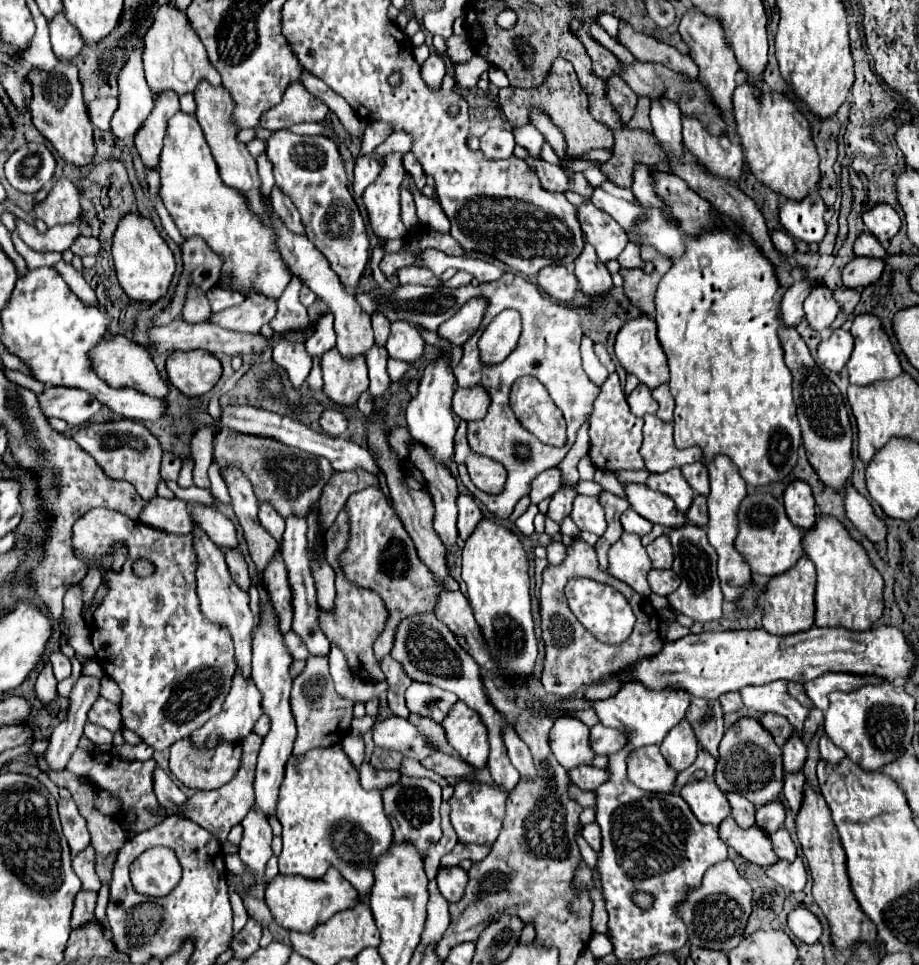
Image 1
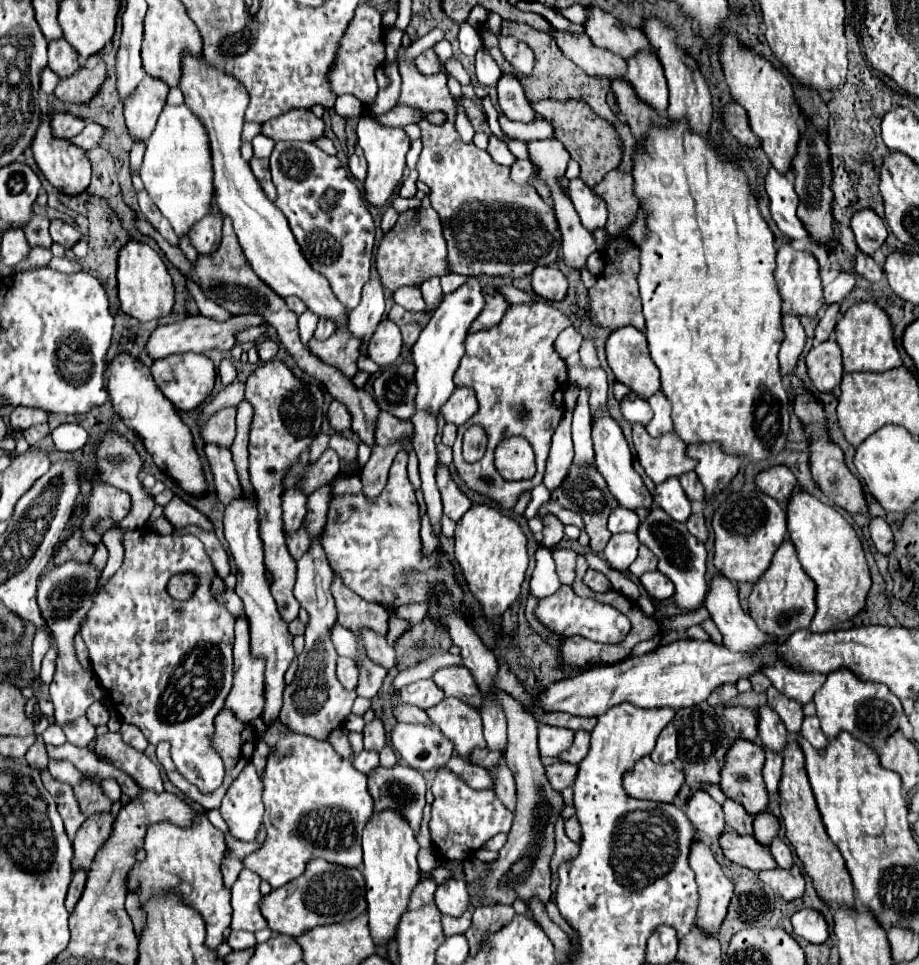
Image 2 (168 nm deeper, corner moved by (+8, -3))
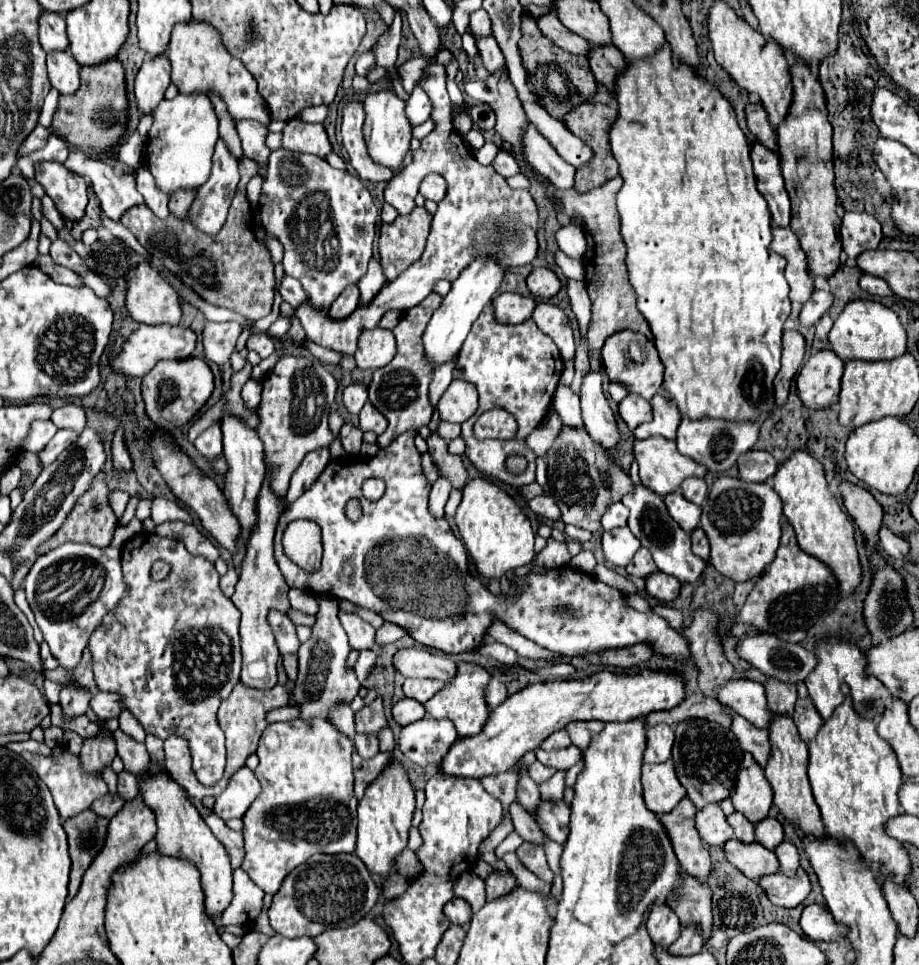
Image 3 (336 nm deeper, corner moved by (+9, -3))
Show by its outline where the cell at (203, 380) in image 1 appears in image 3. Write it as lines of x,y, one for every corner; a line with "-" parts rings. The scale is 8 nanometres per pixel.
187,358
175,362
159,362
147,376
143,376
143,400
147,416
161,430
171,432
177,426
189,422
201,406
211,398
213,392
213,372
209,364
201,358

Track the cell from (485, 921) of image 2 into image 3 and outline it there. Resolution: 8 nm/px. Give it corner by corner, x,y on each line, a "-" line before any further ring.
491,874
487,880
487,900
495,900
495,896
501,896
503,892
509,892
515,888
515,876
513,874

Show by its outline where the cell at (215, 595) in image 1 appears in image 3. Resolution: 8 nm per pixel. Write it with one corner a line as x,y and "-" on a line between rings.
229,568
229,572
220,578
219,586
228,598
231,598
234,594
235,584
237,583
238,578
239,572
237,572
237,570
233,570
233,568

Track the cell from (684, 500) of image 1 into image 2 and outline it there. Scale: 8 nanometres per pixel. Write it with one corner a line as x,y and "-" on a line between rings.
668,478
666,482
656,486
654,504
664,508
674,520
686,522
690,516
690,500
684,496
678,478

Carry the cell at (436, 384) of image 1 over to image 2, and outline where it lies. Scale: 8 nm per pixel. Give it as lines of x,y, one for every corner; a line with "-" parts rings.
468,278
458,290
444,296
440,308
434,312
434,316
422,330
420,338
412,346
412,358
416,364
416,384
418,384
418,396
416,396
418,410
430,410
434,416
438,416
440,406
454,392
456,384
452,382
452,376
458,368
460,358
464,356
464,340
468,336
470,324
478,318
482,308
484,308
482,286
476,278

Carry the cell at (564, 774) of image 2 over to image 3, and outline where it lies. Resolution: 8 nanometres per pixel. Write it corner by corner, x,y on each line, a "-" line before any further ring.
535,762
535,764
531,764
529,766
529,776
537,782
537,784
543,784
543,782
547,782
553,774
555,774
557,770
553,770
553,768
547,768
545,764
539,764
539,762

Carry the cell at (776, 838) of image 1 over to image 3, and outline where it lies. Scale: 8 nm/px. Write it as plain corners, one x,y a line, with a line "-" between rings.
781,842
777,848
775,848
775,854
779,858
779,872
783,872
785,876
793,876
795,870
799,868
799,854
797,854
797,848
791,844
791,842

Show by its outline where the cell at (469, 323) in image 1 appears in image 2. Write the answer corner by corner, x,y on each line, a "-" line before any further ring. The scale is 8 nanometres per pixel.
484,288
484,298
486,298
486,306
480,312
480,316
476,318
476,324
472,324
472,332
488,330
496,326
504,318
506,310
510,308
506,298
496,288

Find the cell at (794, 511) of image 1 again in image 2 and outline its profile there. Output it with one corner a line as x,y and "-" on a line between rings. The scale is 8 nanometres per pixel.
770,466
762,472
758,472
754,480
756,480
756,486
764,494
772,496
774,500
778,500
782,504
788,502
788,496
794,492
794,488
798,484
794,474
786,466

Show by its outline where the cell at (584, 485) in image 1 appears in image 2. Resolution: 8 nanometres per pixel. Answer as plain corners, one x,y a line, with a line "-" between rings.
566,410
560,426
556,428
554,436
552,436
552,446
550,446
550,456
546,460
546,474
544,474
544,484
548,486
548,490
554,490
562,484
562,480
566,478
572,458
574,458
574,450
572,450
572,438
570,438
570,430
566,428
570,424
572,418
572,410

